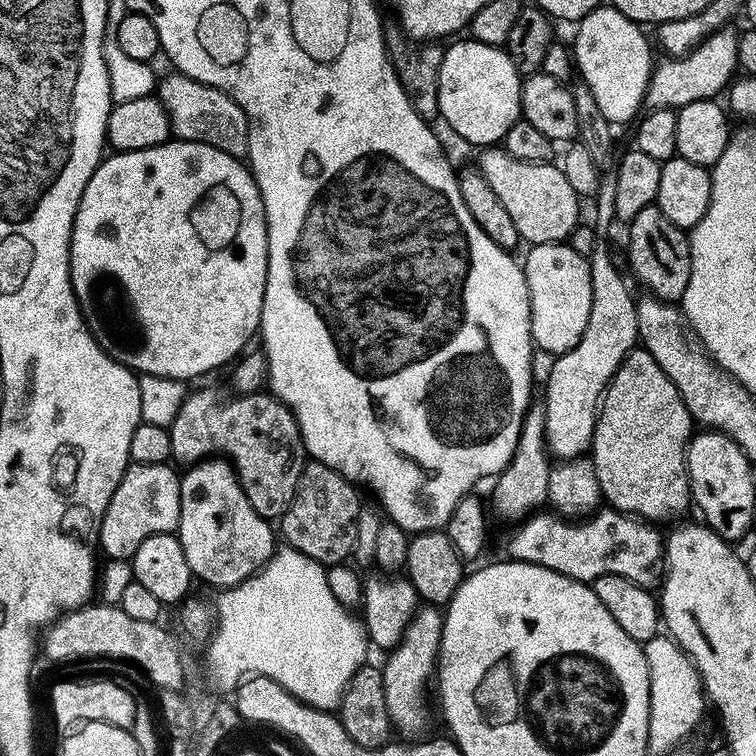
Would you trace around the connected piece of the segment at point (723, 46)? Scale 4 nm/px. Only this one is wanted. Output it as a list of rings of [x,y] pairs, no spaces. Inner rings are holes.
[[[721,30],[710,34],[704,41],[692,49],[687,56],[664,58],[653,67],[648,82],[648,92],[644,96],[644,104],[649,109],[670,108],[679,110],[690,102],[711,100],[719,97],[732,83],[738,72],[737,33],[732,30]]]

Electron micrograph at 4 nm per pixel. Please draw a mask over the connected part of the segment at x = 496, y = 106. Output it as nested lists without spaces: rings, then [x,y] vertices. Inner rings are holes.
[[[465,38],[447,45],[438,78],[439,119],[445,120],[468,144],[496,146],[521,119],[520,85],[522,75],[504,48],[486,46]]]

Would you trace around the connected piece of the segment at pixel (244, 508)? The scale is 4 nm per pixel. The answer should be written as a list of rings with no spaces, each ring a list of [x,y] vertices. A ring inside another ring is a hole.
[[[227,459],[197,460],[185,472],[180,476],[178,535],[193,577],[213,584],[216,590],[249,580],[272,556],[273,525],[248,506],[240,480]]]

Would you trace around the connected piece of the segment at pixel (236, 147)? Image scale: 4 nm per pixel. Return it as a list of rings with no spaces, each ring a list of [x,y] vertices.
[[[171,75],[158,84],[158,99],[168,112],[171,135],[209,144],[237,158],[247,157],[248,119],[243,110],[225,92],[210,84],[192,80],[189,76]]]

